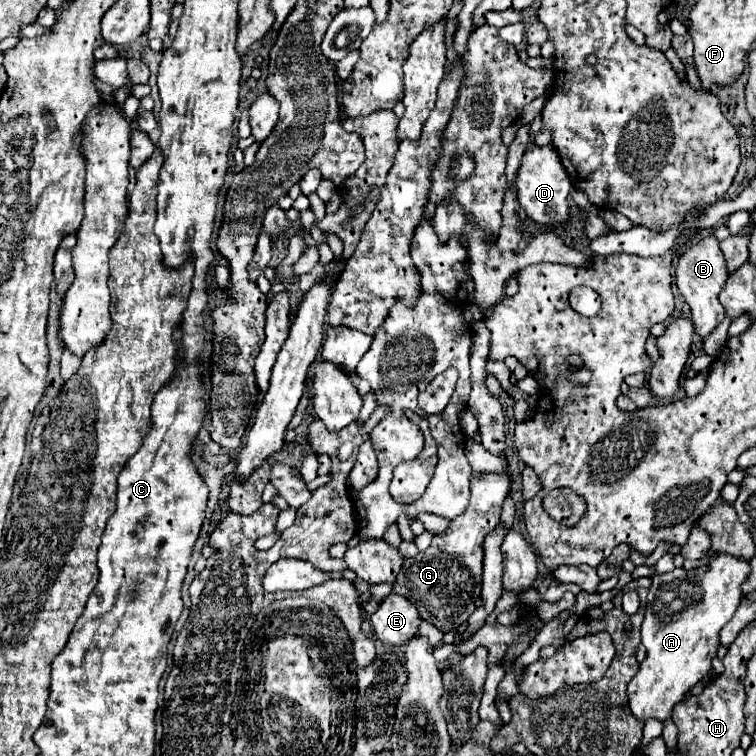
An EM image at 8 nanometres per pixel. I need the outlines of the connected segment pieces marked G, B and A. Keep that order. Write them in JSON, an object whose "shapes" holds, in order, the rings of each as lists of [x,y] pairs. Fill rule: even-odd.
{"shapes":[[[[476,474],[472,476],[472,498],[464,514],[454,518],[442,534],[436,534],[426,552],[416,554],[394,584],[394,594],[410,598],[418,608],[420,618],[436,626],[440,632],[458,630],[468,616],[476,610],[476,602],[482,590],[482,558],[484,558],[484,538],[494,532],[500,524],[502,504],[508,494],[510,480],[500,474]]],[[[708,234],[704,238],[700,238],[696,244],[692,244],[680,256],[678,266],[676,266],[676,286],[690,306],[694,328],[700,338],[706,338],[724,320],[722,304],[718,302],[718,294],[728,278],[724,264],[726,264],[726,260],[722,258],[722,252],[718,250],[718,240],[712,234]]],[[[714,554],[708,566],[690,572],[684,568],[676,568],[668,574],[652,574],[652,586],[648,592],[648,604],[642,622],[642,644],[646,646],[648,654],[646,660],[640,664],[638,674],[630,680],[626,688],[630,712],[634,714],[634,718],[638,718],[640,722],[646,722],[650,718],[660,722],[670,720],[674,706],[684,700],[684,696],[690,692],[694,684],[708,676],[712,668],[712,658],[718,650],[718,630],[734,616],[742,598],[740,584],[748,576],[750,564],[728,554]]]]}

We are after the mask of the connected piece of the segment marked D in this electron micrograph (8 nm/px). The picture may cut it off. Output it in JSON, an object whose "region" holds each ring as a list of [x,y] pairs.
{"region":[[[548,144],[548,146],[532,146],[524,152],[520,168],[518,168],[518,178],[516,178],[516,188],[518,188],[518,202],[524,206],[526,214],[540,226],[564,226],[568,220],[568,194],[572,188],[572,182],[560,162],[558,150]]]}

